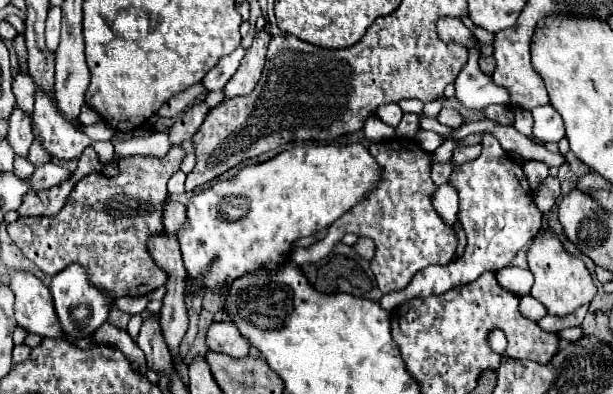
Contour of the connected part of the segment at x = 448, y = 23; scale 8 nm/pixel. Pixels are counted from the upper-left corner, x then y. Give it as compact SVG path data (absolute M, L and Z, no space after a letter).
M444 17L444 19L438 19L436 21L436 31L438 31L438 37L446 43L460 43L464 47L470 47L474 45L474 37L470 35L470 29L456 17Z

